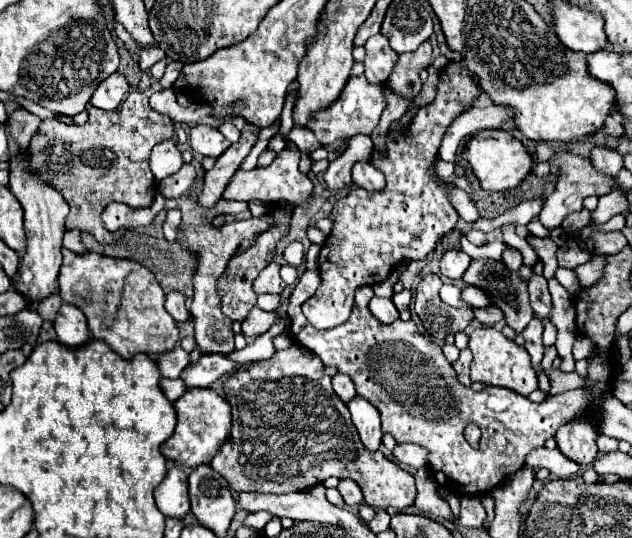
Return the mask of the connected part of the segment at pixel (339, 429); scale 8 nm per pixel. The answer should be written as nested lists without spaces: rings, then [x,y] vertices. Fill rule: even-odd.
[[[292,344],[286,350],[278,350],[270,360],[254,362],[250,370],[236,370],[224,382],[224,390],[226,400],[232,406],[232,434],[230,440],[214,456],[210,466],[226,478],[232,490],[288,494],[308,490],[316,484],[322,484],[326,478],[336,476],[356,480],[364,492],[364,502],[374,510],[386,510],[388,506],[402,510],[414,504],[414,476],[390,462],[382,452],[368,452],[364,448],[358,430],[352,424],[348,406],[336,396],[330,384],[330,376],[326,376],[322,370],[322,360],[316,354],[310,354],[310,350],[304,350],[304,346]],[[246,428],[260,428],[262,432],[256,438],[248,438],[248,434],[242,434]]]

